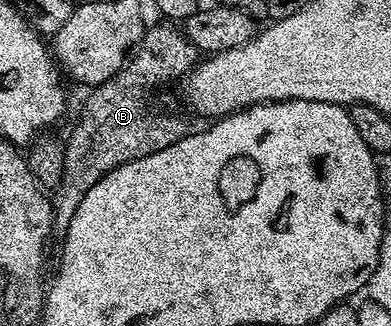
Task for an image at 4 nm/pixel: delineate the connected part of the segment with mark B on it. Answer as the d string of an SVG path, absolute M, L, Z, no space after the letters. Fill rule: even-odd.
M161 21L158 27L150 26L146 30L139 46L115 77L88 92L81 116L65 143L61 183L51 191L54 232L63 233L68 229L71 217L75 217L75 209L79 209L79 201L87 197L87 189L103 181L111 169L159 153L159 149L167 149L167 145L175 145L175 141L184 137L187 133L184 121L173 115L165 116L161 111L149 112L149 99L145 95L159 90L164 83L188 76L198 62L197 47L186 37L184 30L172 22Z

